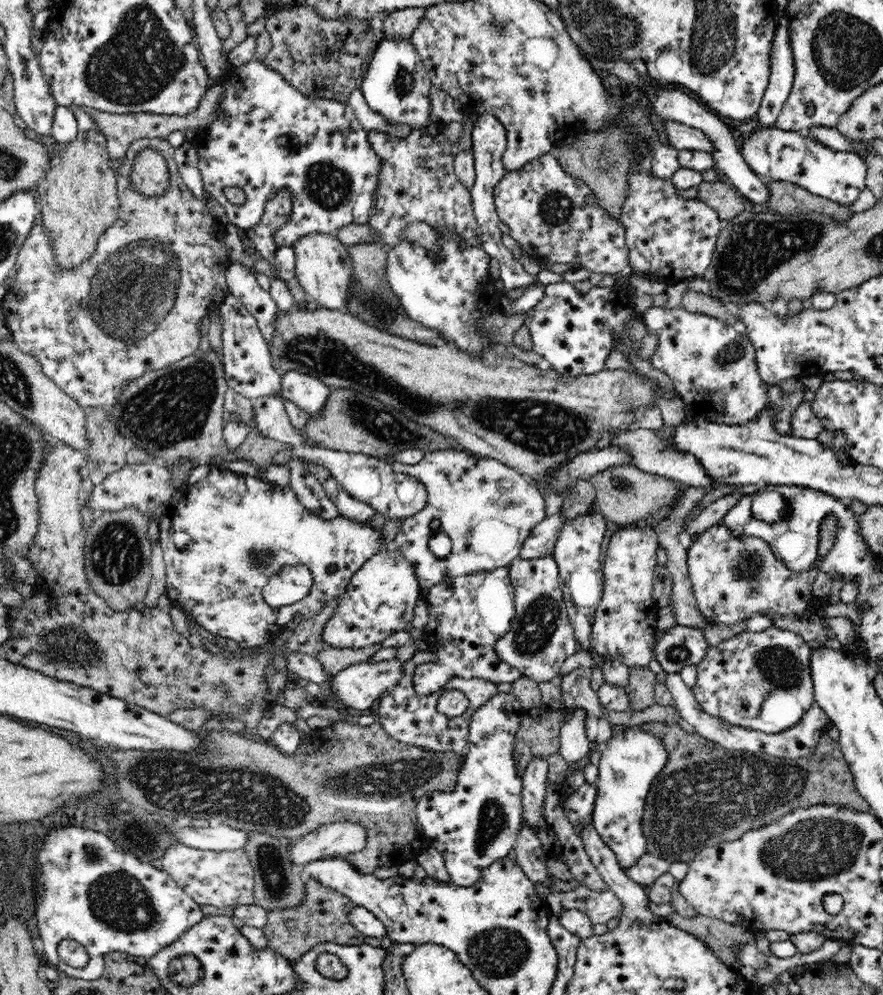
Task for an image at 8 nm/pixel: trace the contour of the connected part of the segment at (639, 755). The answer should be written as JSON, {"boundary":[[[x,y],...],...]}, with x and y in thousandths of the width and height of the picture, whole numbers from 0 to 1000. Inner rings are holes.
{"boundary":[[[727,729],[693,734],[677,760],[676,799],[670,817],[672,832],[698,859],[702,873],[709,875],[733,857],[727,834],[729,809],[737,788],[757,766],[757,755],[742,739],[728,735]]]}

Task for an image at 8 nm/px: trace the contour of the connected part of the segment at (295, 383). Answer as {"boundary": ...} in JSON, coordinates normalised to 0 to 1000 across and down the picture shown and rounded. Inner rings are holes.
{"boundary":[[[323,374],[318,380],[320,399],[337,407],[351,420],[360,420],[376,390],[340,374]]]}

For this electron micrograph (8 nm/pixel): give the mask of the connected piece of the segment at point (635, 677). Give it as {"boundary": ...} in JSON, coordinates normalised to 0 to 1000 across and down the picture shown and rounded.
{"boundary":[[[732,669],[713,671],[711,677],[710,696],[713,701],[715,714],[729,714],[741,705],[741,689],[743,689],[743,676],[736,674]]]}

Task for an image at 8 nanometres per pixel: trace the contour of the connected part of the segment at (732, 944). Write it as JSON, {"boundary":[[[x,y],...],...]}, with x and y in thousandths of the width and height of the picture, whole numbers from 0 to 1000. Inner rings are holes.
{"boundary":[[[763,917],[752,925],[766,934],[790,942],[822,971],[835,977],[838,977],[841,971],[834,960],[836,953],[840,949],[854,947],[852,938],[843,932],[800,922],[792,918],[790,921],[769,921]]]}

